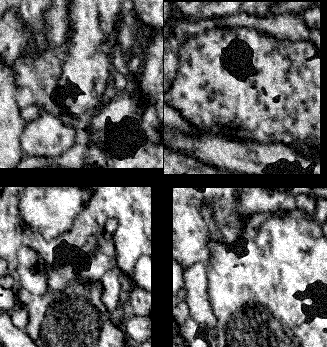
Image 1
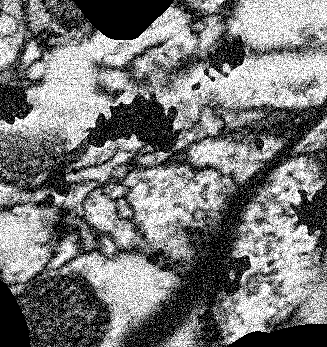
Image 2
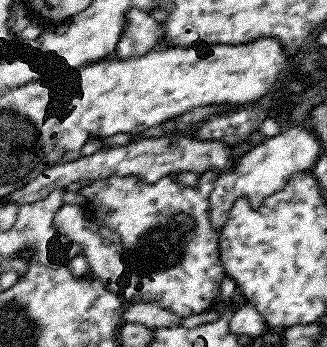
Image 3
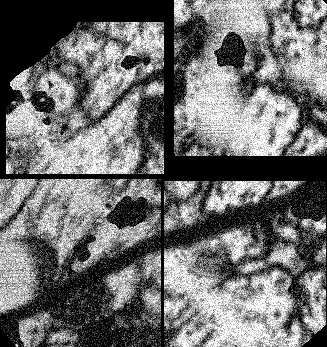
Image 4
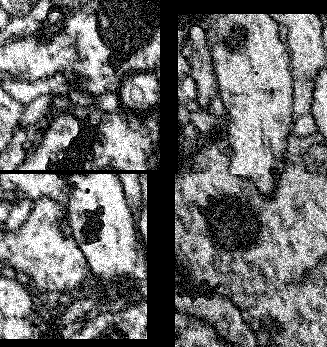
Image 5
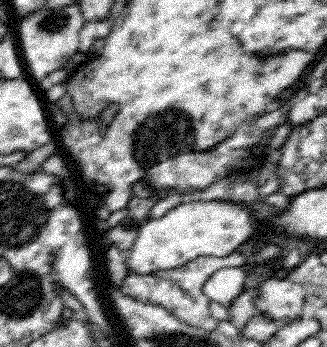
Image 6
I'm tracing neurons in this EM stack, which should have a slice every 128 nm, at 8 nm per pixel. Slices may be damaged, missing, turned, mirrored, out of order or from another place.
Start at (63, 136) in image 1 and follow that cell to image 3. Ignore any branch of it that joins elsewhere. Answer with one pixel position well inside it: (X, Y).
(143, 32)

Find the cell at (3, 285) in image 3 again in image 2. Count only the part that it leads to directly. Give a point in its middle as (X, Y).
(69, 246)

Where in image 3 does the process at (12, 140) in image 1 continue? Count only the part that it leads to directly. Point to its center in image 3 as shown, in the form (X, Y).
(93, 33)

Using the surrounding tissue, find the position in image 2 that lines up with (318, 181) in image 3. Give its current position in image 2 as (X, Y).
(322, 173)

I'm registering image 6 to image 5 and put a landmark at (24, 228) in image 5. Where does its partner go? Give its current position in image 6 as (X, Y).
(231, 291)

